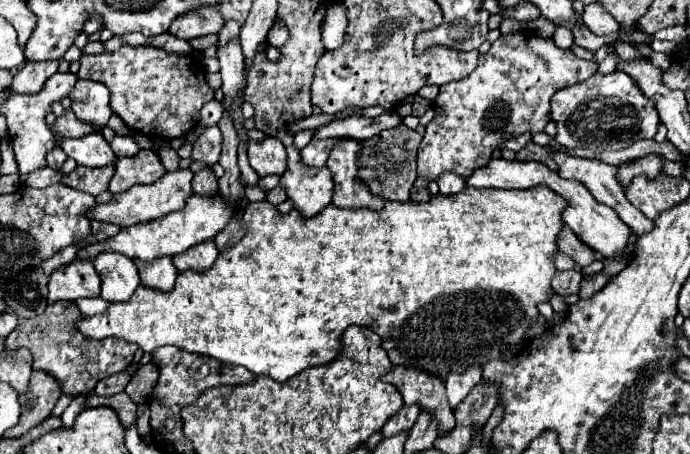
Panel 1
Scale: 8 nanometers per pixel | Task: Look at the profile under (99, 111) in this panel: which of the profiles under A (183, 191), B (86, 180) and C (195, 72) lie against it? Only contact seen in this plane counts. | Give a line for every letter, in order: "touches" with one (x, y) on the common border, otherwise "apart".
A: apart
B: apart
C: touches (105, 86)

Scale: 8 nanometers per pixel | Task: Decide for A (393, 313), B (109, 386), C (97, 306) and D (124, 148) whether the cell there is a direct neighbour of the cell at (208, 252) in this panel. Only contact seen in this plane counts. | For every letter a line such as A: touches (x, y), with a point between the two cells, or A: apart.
A: touches (202, 270)
B: apart
C: apart
D: apart

